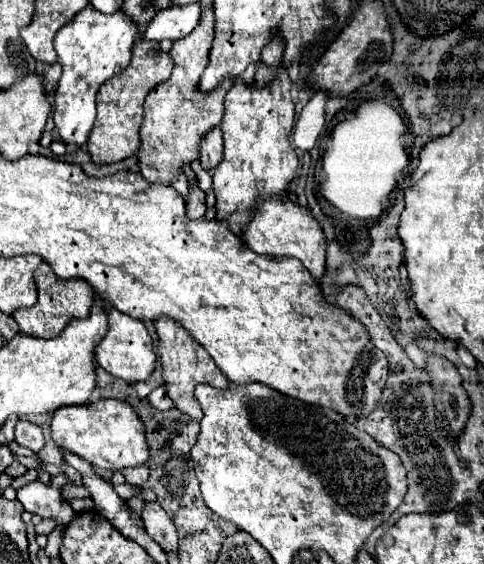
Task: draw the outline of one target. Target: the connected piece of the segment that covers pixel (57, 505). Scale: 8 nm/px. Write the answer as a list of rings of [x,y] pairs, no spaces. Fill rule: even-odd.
[[[65,475],[54,477],[50,486],[34,480],[18,490],[18,502],[24,506],[26,512],[38,514],[40,518],[52,518],[56,520],[54,528],[62,528],[74,518],[72,506],[64,502],[60,494],[60,488],[70,483]]]

